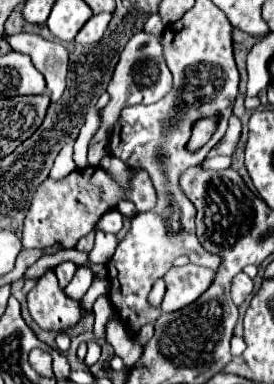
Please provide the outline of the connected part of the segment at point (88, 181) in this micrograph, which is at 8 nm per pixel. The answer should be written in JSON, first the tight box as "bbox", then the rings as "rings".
{"bbox":[23,167,157,249],"rings":[[[87,167],[87,169],[77,169],[73,173],[69,173],[65,179],[45,179],[37,191],[35,197],[31,201],[31,207],[27,211],[25,217],[25,225],[23,225],[23,249],[31,249],[31,247],[49,247],[55,241],[59,241],[65,249],[73,249],[75,243],[87,235],[89,231],[95,229],[97,219],[105,213],[111,211],[113,207],[117,207],[119,199],[131,199],[137,207],[137,211],[151,211],[157,203],[157,191],[151,183],[149,173],[145,173],[143,169],[135,169],[135,177],[131,181],[131,189],[125,191],[121,189],[111,177],[109,173],[105,173],[101,167]]]}

